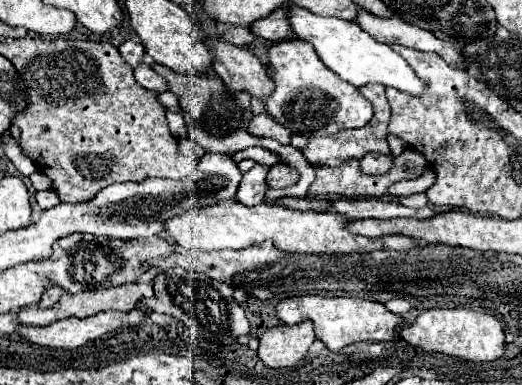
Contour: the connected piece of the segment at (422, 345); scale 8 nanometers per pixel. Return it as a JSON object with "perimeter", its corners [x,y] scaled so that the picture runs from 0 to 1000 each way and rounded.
{"perimeter":[[[818,803],[807,808],[799,834],[784,849],[768,855],[768,875],[810,912],[833,912],[849,917],[860,927],[879,927],[887,938],[906,938],[906,943],[929,943],[929,938],[948,938],[960,932],[967,917],[967,865],[944,818],[918,813],[906,803]]]}

